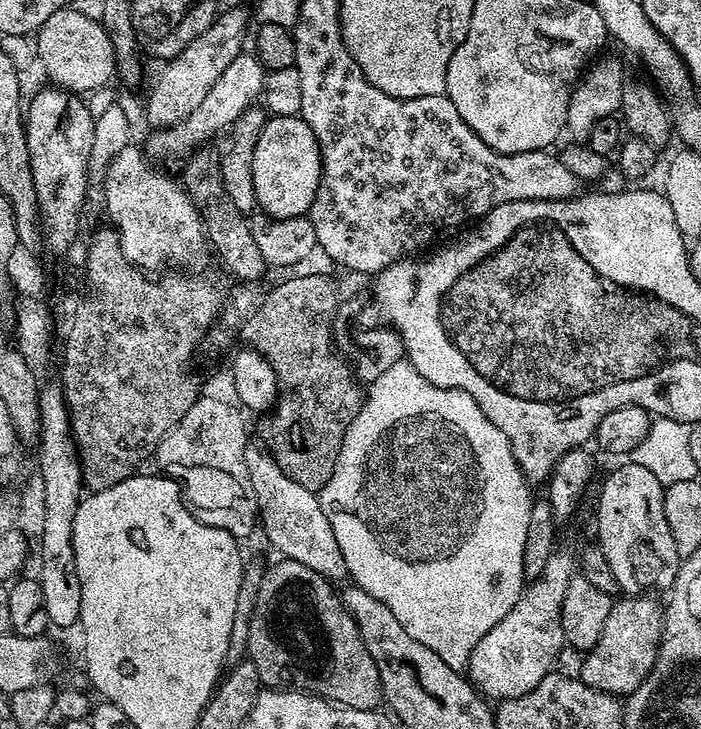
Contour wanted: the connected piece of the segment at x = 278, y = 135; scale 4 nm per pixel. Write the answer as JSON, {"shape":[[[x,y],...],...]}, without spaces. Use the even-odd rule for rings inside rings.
{"shape":[[[272,116],[258,135],[253,154],[254,194],[259,211],[274,220],[295,216],[308,216],[320,185],[320,147],[314,138],[314,130],[299,116]]]}

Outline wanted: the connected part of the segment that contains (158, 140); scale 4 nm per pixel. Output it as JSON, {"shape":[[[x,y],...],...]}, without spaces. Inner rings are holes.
{"shape":[[[241,54],[238,58],[234,58],[234,62],[230,62],[230,66],[222,70],[218,82],[210,86],[210,94],[202,98],[202,106],[198,106],[194,114],[190,114],[172,128],[162,128],[151,133],[153,136],[148,140],[147,155],[153,161],[168,160],[171,156],[191,157],[203,145],[200,144],[203,140],[210,139],[219,128],[223,130],[231,128],[240,115],[247,109],[251,109],[261,99],[265,75],[266,69],[260,64],[255,54],[249,54],[249,56]]]}

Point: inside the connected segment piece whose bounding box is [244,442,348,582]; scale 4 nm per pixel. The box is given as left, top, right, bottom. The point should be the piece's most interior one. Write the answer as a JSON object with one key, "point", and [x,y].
{"point":[292,519]}

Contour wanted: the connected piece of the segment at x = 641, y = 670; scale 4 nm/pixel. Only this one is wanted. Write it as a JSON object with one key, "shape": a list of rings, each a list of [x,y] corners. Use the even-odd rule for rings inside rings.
{"shape":[[[628,594],[620,599],[613,603],[598,643],[589,652],[583,653],[584,661],[578,679],[594,690],[602,690],[617,698],[627,698],[634,690],[638,690],[638,686],[642,686],[656,661],[662,612],[658,604],[656,608],[652,598],[644,594]]]}

